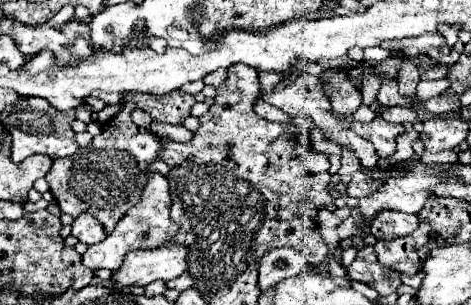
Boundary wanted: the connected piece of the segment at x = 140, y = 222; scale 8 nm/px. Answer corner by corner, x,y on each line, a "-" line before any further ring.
148,171
148,181
144,191
140,193
140,201
128,209
128,213
118,221
114,231
100,243
88,247
88,251
82,255
82,263
90,267
92,271
104,267
110,271
116,271
128,251
138,249
156,249
166,245
172,235
176,233
178,225
170,219
170,191
168,191
168,179
156,171

